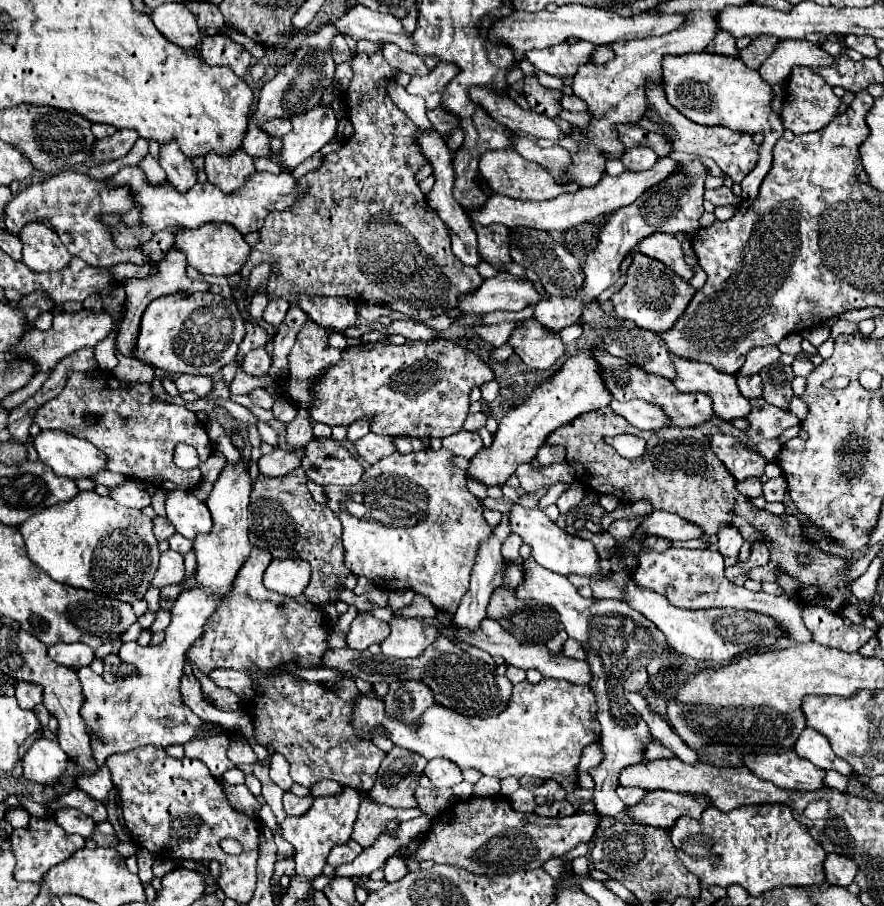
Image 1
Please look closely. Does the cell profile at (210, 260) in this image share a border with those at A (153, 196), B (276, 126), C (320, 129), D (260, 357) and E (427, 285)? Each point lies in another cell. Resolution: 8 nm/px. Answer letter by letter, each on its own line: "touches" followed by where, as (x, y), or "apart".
A: touches (217, 222)
B: apart
C: apart
D: apart
E: touches (247, 260)

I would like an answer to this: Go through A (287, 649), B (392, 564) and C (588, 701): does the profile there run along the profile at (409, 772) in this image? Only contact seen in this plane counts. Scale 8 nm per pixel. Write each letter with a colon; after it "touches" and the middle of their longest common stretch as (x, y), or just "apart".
A: touches (377, 772)
B: apart
C: touches (412, 751)

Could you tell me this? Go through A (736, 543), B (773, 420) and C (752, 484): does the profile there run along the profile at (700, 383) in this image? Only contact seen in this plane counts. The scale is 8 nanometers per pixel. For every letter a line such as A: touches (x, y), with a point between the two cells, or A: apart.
A: apart
B: touches (750, 409)
C: apart

